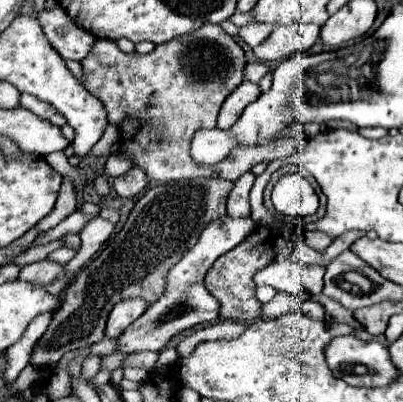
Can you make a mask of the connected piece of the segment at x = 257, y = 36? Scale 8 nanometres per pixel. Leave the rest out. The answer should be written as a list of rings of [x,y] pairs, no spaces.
[[[250,23],[250,25],[246,25],[246,27],[240,27],[240,29],[238,29],[238,35],[240,35],[250,47],[256,47],[258,43],[266,41],[272,31],[274,31],[274,25],[270,25],[270,23]]]

